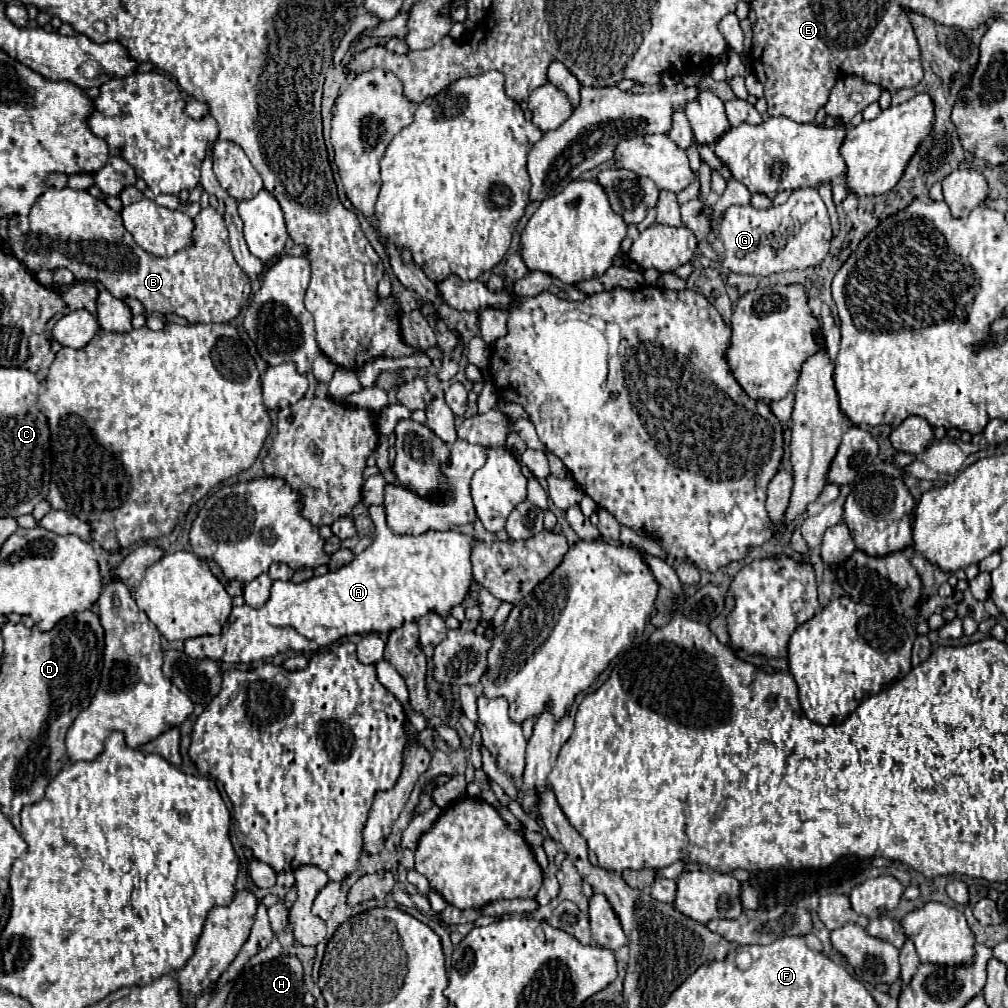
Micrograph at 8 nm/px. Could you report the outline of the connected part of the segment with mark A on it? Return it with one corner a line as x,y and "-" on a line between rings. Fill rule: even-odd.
369,506
371,520
375,524
375,540
369,548
365,548
359,556
353,558
351,564
327,572
325,576
315,576
301,584
291,580
275,580
271,588
269,600
261,608
251,608
247,604
235,606
231,612
237,616
229,618
227,628
215,636
197,636
185,640
185,654
191,658
211,658
215,662
227,664
249,664
257,660
271,658
281,652
313,652
323,646
337,642
339,638
353,634
369,634
369,632
391,632
403,622
413,622
421,618
425,612
435,610
443,618
449,616
451,606
461,604
471,584
471,540
459,532
437,532
429,530
419,536
399,536
385,522
385,506

